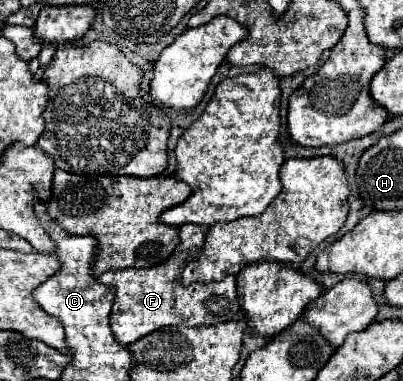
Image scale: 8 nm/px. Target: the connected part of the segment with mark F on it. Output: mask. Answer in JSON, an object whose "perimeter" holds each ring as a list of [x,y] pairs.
{"perimeter":[[[184,224],[180,226],[180,238],[182,244],[174,254],[160,266],[154,268],[124,268],[116,272],[108,272],[112,276],[98,278],[98,282],[108,282],[116,288],[116,300],[114,310],[110,314],[110,326],[124,346],[140,340],[142,336],[164,328],[164,326],[214,326],[218,322],[236,320],[242,312],[238,294],[236,294],[236,278],[228,276],[220,282],[210,284],[192,284],[192,286],[180,286],[180,274],[184,270],[184,264],[194,262],[204,246],[204,230],[196,224]]]}

